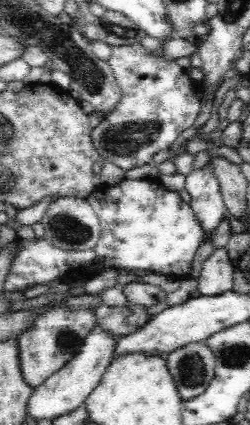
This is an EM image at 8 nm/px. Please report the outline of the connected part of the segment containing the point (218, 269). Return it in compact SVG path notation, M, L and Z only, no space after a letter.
M226 247L216 249L202 265L202 271L198 278L197 289L202 295L222 295L222 292L230 291L233 286L234 264L230 262L230 254Z

